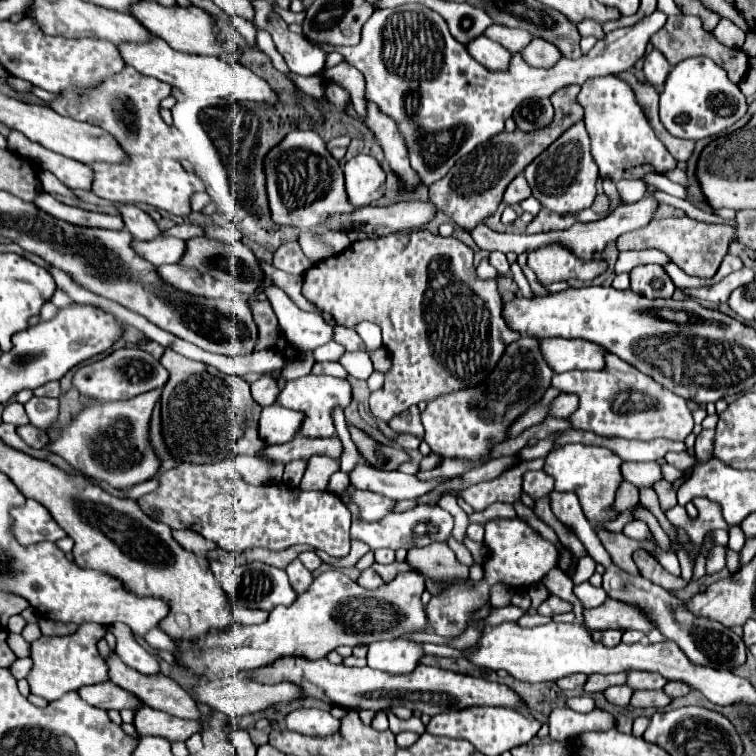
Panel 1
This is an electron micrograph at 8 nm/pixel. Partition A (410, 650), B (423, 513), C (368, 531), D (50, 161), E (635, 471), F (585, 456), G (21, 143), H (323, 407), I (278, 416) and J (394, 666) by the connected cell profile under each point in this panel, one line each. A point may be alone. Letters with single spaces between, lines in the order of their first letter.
A J
B C
D G
E
F
H
I

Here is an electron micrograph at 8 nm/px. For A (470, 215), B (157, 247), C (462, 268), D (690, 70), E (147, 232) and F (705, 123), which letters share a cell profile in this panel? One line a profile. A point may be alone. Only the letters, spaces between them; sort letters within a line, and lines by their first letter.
A
B
C
D F
E

